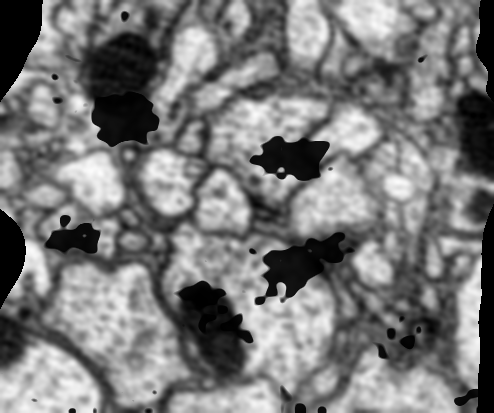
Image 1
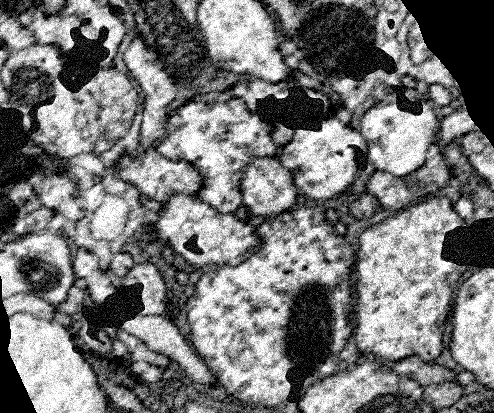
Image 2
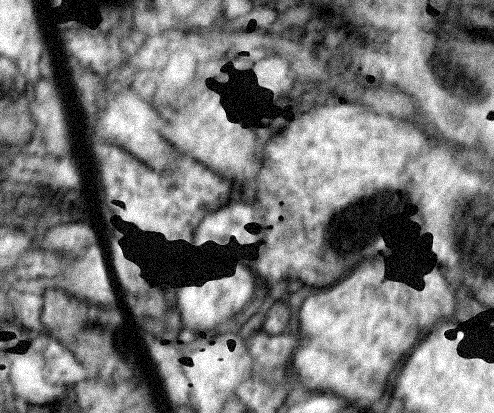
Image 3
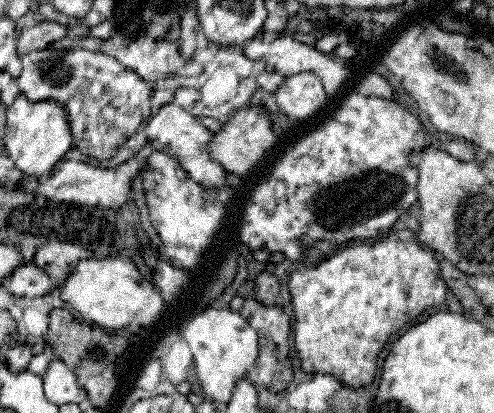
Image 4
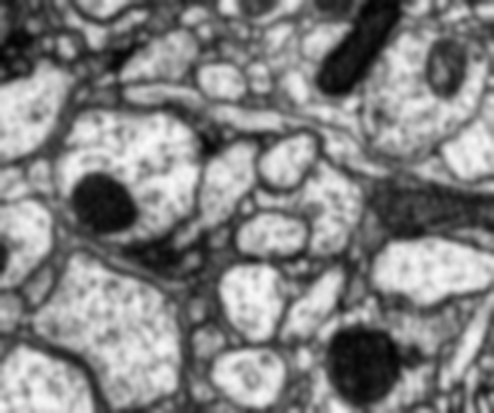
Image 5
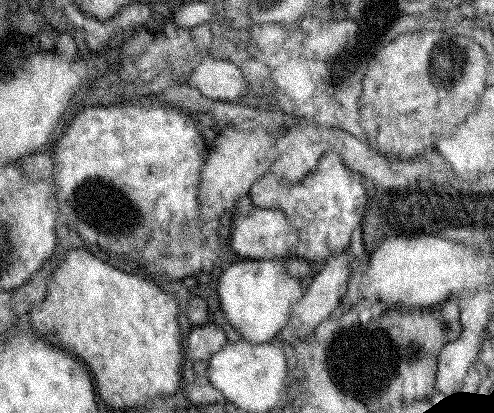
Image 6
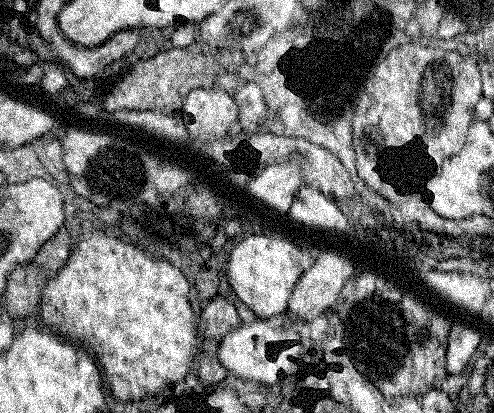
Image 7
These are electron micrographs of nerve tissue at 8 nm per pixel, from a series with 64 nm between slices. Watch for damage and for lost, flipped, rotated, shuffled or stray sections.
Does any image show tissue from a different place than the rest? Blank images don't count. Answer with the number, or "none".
none

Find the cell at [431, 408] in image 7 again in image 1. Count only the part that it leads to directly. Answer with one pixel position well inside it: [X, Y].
[78, 16]

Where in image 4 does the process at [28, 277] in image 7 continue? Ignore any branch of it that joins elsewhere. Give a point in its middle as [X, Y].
[487, 288]

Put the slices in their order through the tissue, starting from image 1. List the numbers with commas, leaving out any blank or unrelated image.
1, 3, 4, 2, 6, 5, 7

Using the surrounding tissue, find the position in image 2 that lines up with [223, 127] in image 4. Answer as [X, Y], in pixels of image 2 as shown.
[147, 210]

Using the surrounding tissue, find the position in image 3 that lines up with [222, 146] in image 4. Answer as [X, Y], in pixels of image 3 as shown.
[184, 138]

